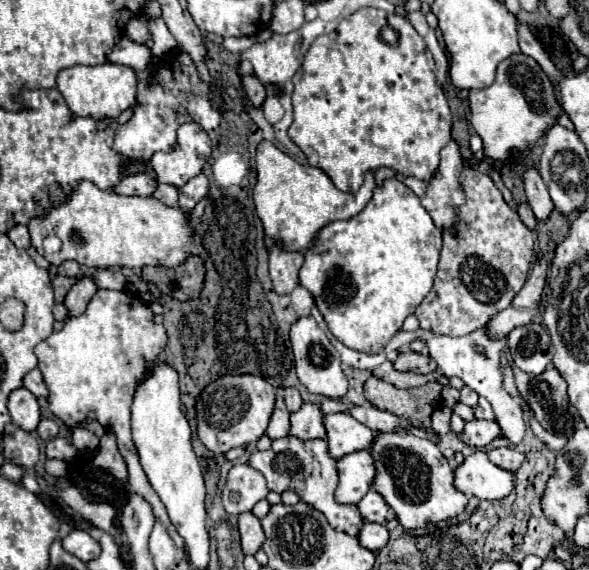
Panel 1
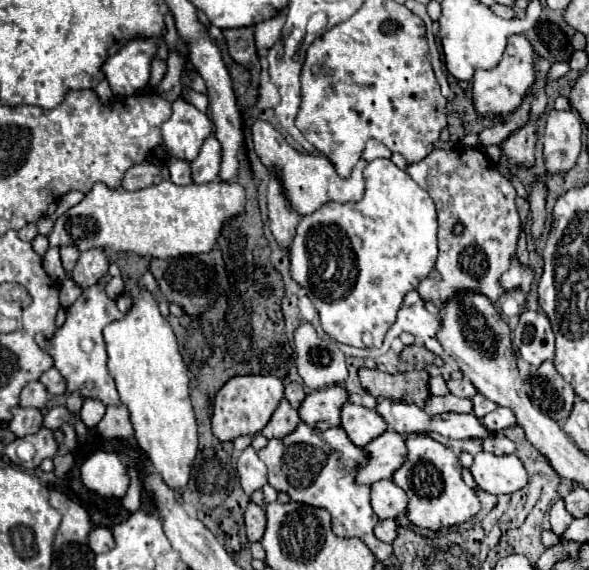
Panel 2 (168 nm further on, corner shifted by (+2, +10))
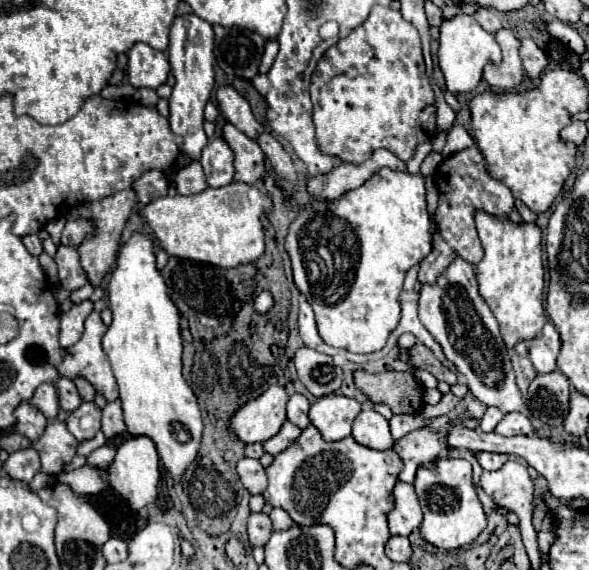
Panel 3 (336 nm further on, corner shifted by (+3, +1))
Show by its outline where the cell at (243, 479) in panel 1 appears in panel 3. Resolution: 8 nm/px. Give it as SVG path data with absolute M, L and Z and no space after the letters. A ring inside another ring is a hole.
M249 457L239 459L239 463L237 463L237 475L241 477L243 487L245 487L251 495L263 493L265 487L267 487L265 469L263 469L263 465L261 465L257 459L249 459Z

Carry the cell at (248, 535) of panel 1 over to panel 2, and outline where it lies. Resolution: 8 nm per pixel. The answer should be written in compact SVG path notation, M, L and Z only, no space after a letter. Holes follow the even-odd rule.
M254 502L246 508L246 534L250 542L258 542L266 530L266 510L264 506L258 506Z

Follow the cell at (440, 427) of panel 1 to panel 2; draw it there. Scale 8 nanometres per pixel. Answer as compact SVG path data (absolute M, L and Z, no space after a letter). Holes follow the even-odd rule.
M498 406L494 412L490 412L488 416L482 418L482 424L490 430L490 432L502 432L504 428L510 428L516 424L516 416L510 408L502 408Z

